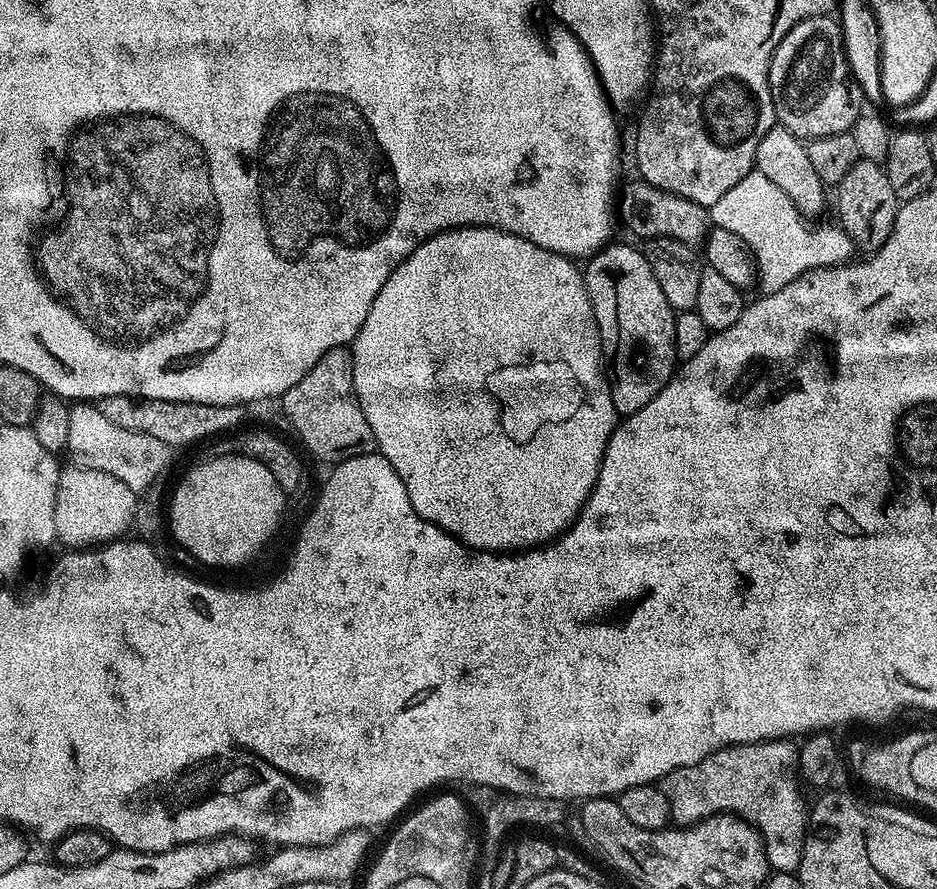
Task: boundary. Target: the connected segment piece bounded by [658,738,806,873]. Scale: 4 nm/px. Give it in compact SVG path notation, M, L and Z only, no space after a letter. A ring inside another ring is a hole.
M785 738L723 748L702 758L702 762L694 762L694 766L670 770L670 774L666 774L658 782L658 787L666 798L671 819L677 825L701 824L703 820L721 814L739 817L759 832L769 869L773 873L795 873L802 862L802 846L806 835L806 804L804 808L796 784L798 785L798 748L791 739Z

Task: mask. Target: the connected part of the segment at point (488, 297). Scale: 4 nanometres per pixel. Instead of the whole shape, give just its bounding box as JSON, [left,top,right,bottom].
[352,228,618,554]

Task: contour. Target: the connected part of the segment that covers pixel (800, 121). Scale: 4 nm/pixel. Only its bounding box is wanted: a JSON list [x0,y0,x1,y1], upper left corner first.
[768,15,862,141]

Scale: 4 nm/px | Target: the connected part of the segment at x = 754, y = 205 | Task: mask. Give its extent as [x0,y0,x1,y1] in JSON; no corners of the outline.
[710,170,854,294]

